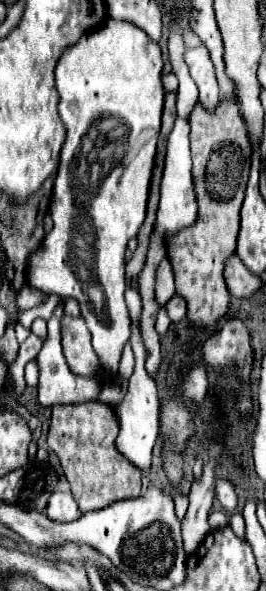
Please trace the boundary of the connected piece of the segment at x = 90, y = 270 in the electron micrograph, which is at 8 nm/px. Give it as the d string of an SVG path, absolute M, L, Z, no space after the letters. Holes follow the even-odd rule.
M107 18L101 28L81 36L77 44L67 46L55 66L55 84L59 92L59 116L65 124L67 136L61 150L59 172L51 196L53 230L45 236L43 246L29 258L27 282L29 286L57 294L61 298L75 298L81 304L81 316L93 336L93 348L101 360L101 368L113 376L117 374L123 346L131 336L131 320L123 300L125 282L125 252L127 242L137 236L145 220L149 182L155 164L157 136L163 114L163 56L157 42L149 40L141 28L127 20ZM89 284L99 284L103 300L95 304L89 296Z

